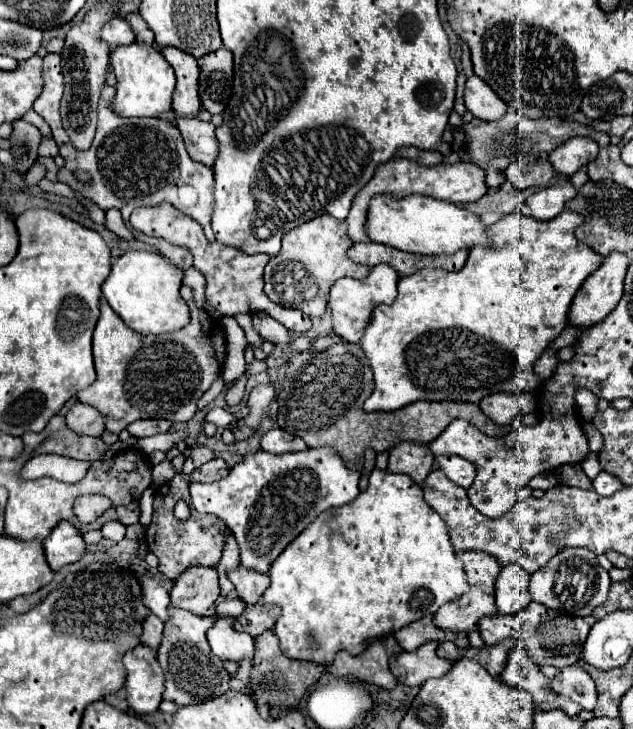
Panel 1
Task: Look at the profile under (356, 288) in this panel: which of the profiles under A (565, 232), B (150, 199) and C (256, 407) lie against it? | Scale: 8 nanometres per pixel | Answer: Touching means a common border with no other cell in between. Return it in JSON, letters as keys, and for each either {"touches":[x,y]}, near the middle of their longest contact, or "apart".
{"A":{"touches":[376,306]},"B":"apart","C":"apart"}

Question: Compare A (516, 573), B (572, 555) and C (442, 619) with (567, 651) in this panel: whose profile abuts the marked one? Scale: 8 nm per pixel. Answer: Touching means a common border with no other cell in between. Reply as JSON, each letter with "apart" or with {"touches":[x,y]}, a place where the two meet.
{"A":{"touches":[513,613]},"B":{"touches":[557,610]},"C":{"touches":[484,616]}}

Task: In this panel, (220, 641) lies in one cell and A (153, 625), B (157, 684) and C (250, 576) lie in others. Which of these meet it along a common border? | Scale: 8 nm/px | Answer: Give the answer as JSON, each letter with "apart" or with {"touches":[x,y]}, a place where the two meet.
{"A":"apart","B":"apart","C":"apart"}

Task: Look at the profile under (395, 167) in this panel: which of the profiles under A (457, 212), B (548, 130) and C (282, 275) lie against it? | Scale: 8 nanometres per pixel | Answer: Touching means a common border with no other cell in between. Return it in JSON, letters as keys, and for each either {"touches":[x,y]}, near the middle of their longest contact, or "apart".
{"A":{"touches":[403,197]},"B":{"touches":[481,168]},"C":{"touches":[347,233]}}

